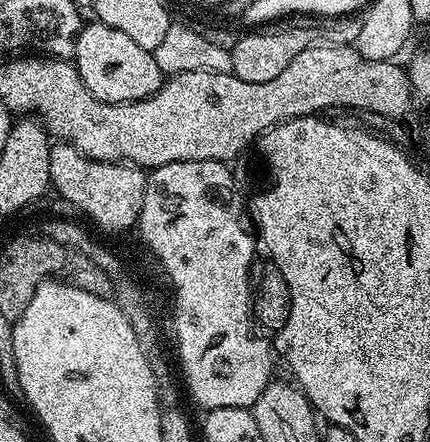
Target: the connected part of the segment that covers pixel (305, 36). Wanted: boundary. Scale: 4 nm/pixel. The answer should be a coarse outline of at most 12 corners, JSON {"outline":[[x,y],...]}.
{"outline":[[359,16],[282,17],[245,32],[232,71],[274,79],[302,51],[355,46]]}

